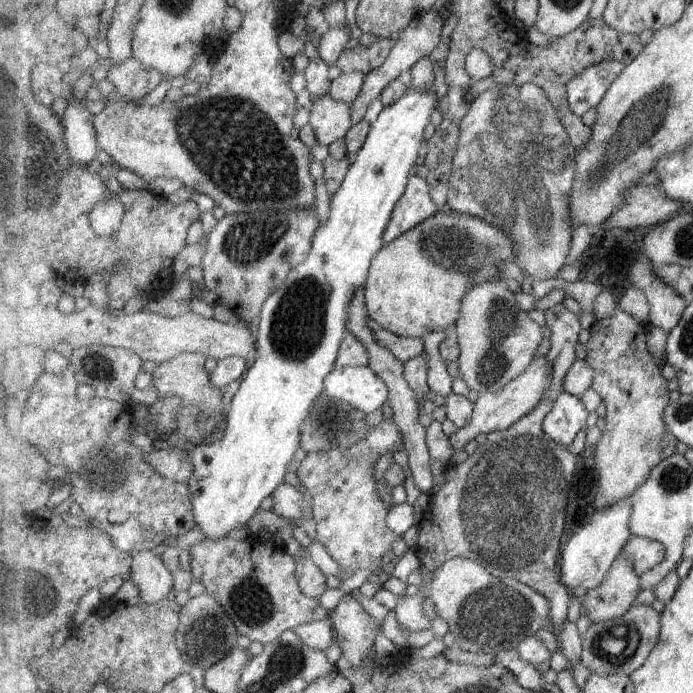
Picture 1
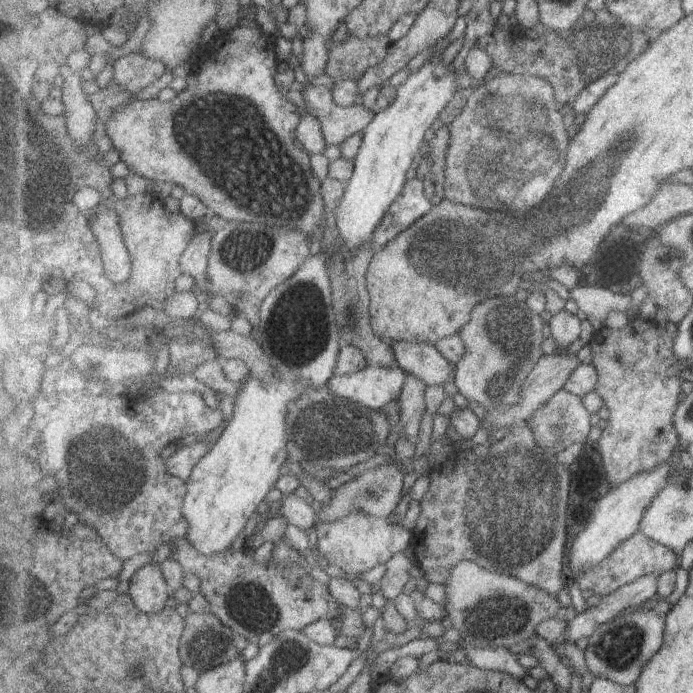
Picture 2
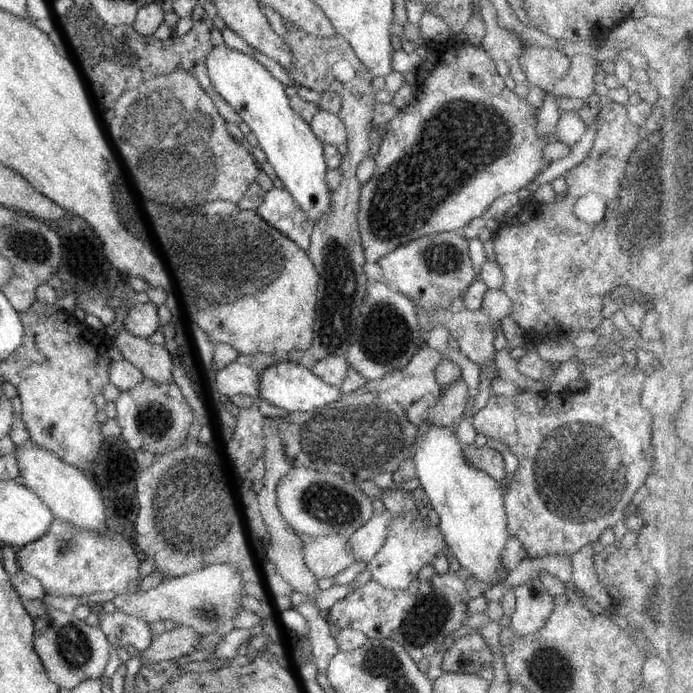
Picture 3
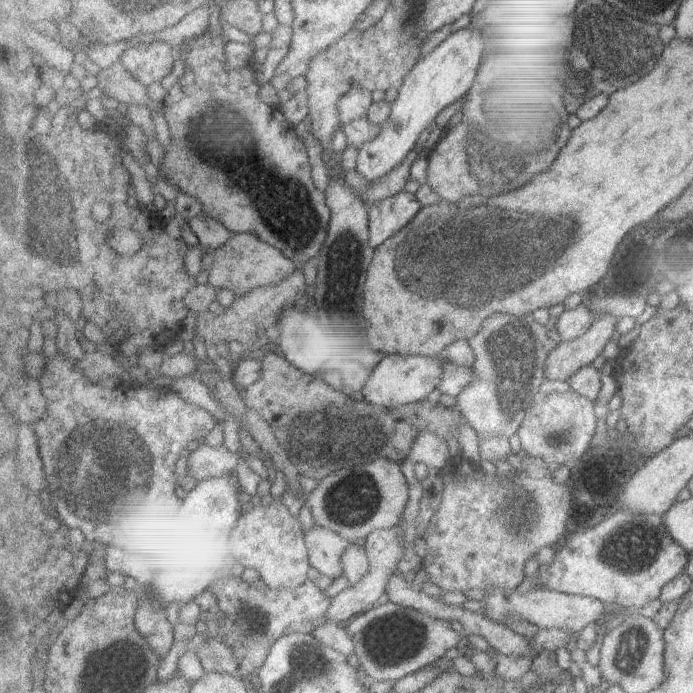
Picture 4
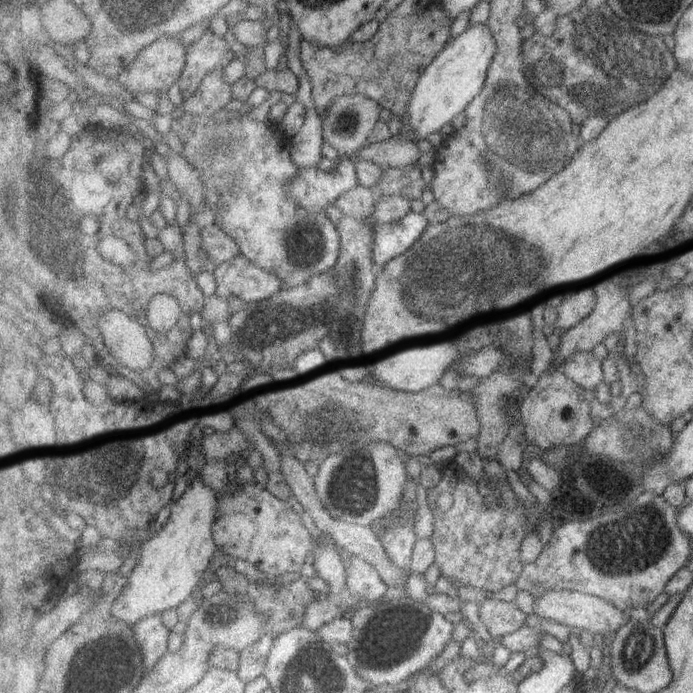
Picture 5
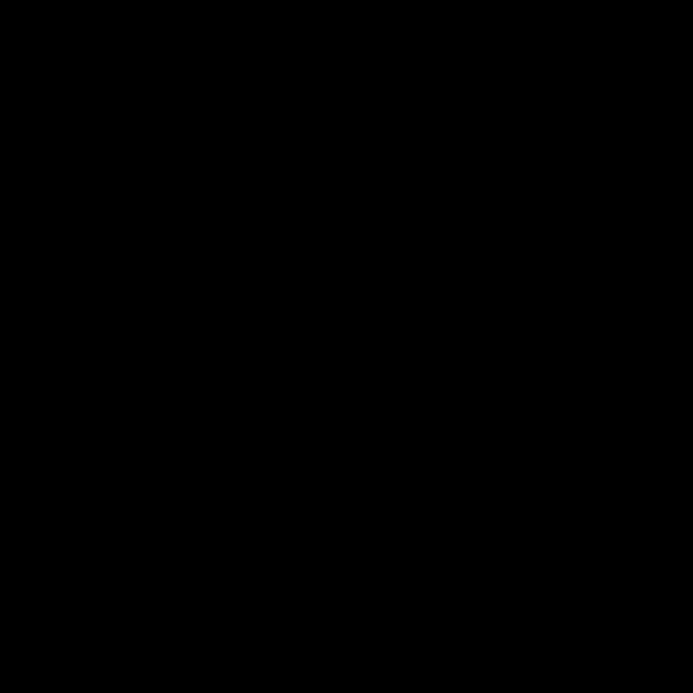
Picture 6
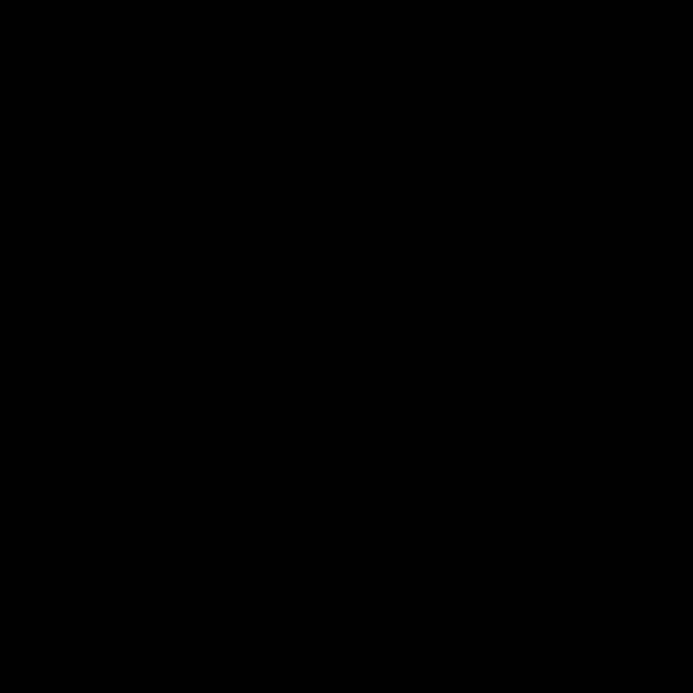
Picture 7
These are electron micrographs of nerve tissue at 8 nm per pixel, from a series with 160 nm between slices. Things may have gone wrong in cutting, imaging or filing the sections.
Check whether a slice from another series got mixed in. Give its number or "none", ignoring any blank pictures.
none

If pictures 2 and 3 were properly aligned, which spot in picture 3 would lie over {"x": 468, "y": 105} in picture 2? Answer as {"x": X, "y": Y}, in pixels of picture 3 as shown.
{"x": 212, "y": 110}

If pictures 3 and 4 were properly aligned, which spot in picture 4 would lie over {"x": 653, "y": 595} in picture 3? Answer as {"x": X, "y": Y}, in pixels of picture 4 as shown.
{"x": 32, "y": 592}

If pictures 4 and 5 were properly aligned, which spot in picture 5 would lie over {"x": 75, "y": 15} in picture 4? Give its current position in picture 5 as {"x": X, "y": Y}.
{"x": 77, "y": 21}

